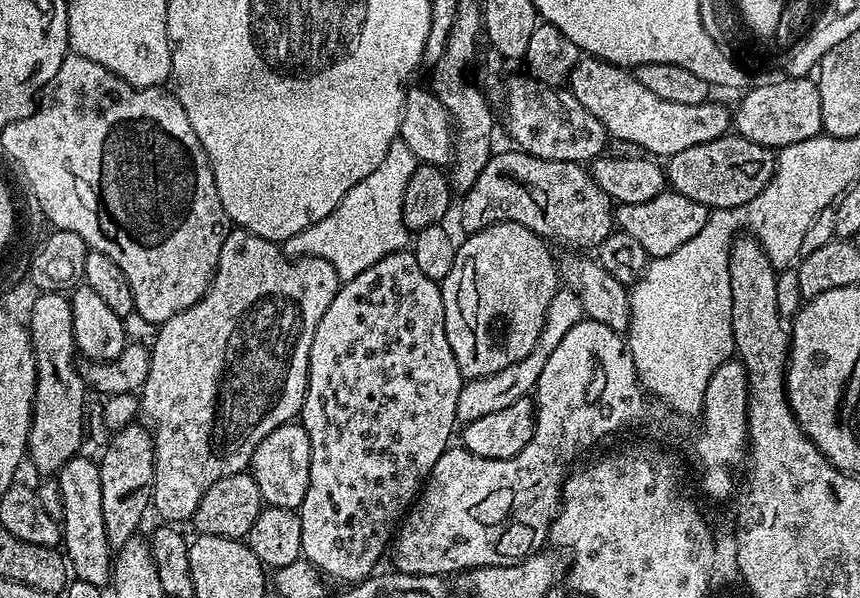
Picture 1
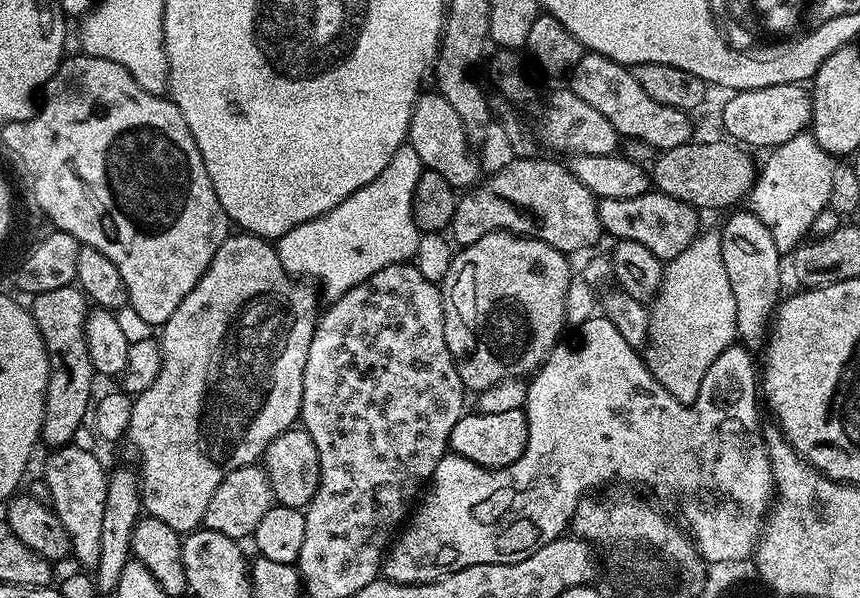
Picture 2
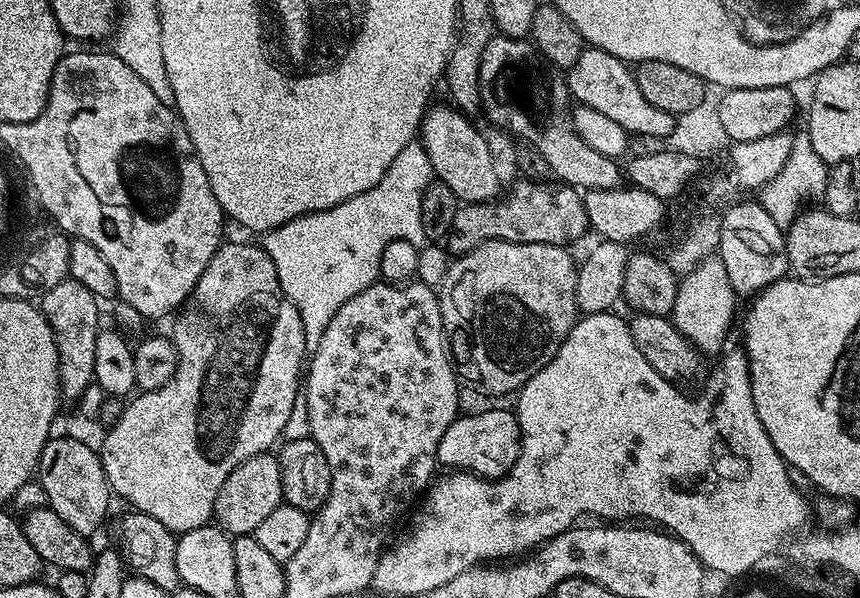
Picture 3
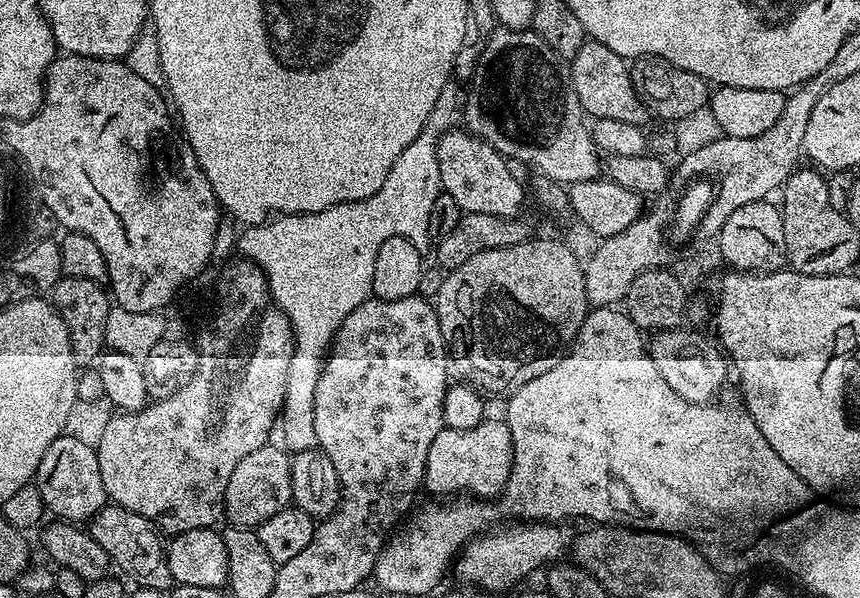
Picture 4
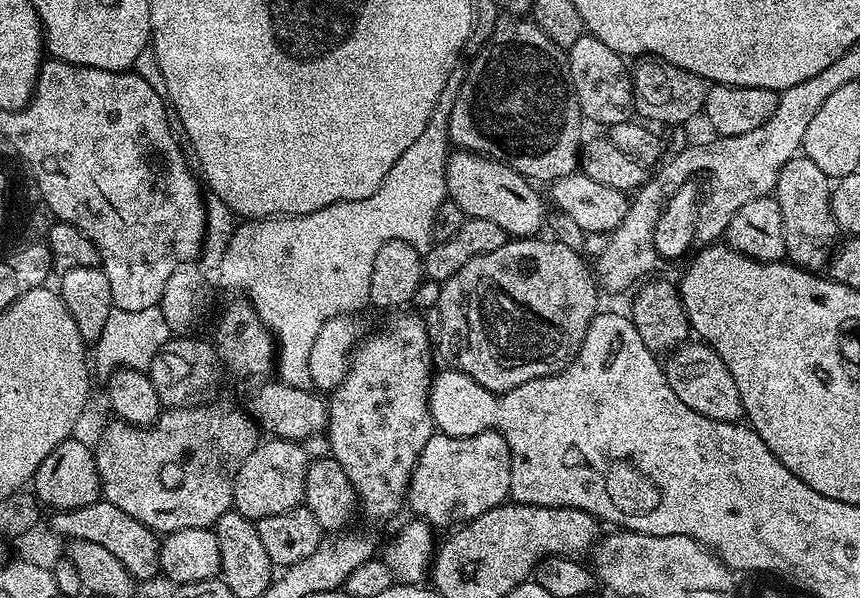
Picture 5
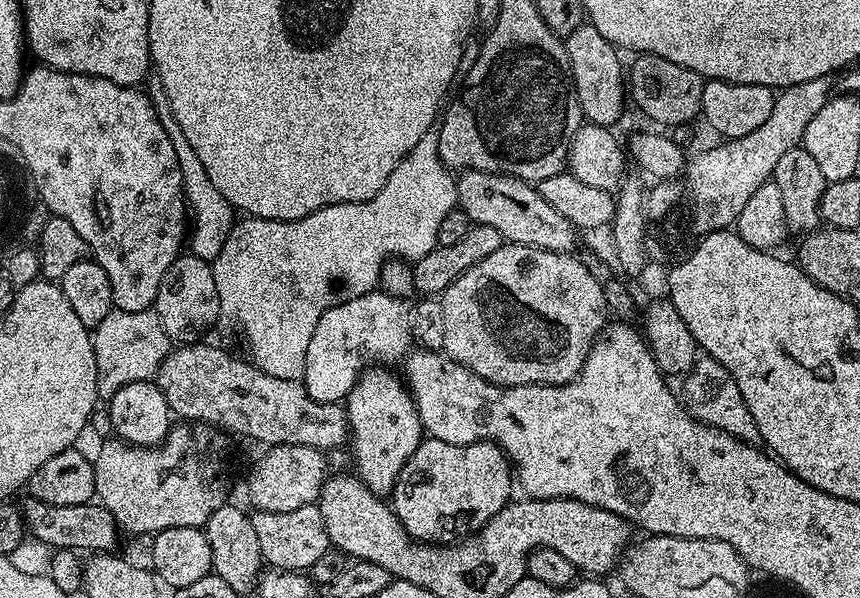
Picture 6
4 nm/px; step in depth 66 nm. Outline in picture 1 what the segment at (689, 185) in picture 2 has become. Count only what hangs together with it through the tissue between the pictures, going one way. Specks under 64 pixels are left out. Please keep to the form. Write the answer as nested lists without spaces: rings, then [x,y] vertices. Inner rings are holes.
[[[725,134],[667,157],[666,184],[671,191],[694,198],[694,202],[702,202],[710,210],[742,206],[766,190],[776,172],[776,158],[773,149],[735,134]]]

